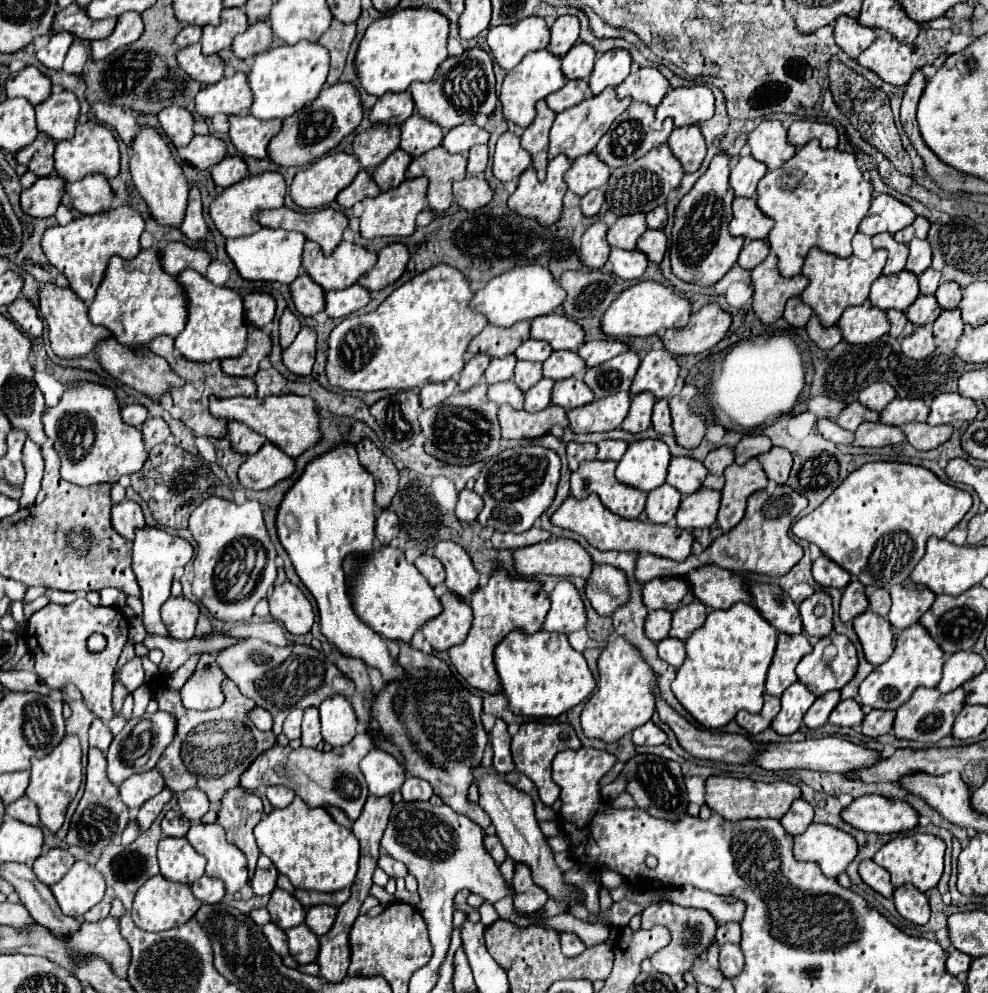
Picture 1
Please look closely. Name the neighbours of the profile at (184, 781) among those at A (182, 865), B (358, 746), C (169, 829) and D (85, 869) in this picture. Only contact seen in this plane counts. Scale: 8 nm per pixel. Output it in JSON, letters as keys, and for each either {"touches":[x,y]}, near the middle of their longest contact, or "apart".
{"A":"apart","B":{"touches":[252,761]},"C":"apart","D":"apart"}

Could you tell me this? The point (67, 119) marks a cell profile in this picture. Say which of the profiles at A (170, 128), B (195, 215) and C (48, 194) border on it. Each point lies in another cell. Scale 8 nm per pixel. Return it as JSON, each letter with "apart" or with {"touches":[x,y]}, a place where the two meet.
{"A":"apart","B":"apart","C":"apart"}

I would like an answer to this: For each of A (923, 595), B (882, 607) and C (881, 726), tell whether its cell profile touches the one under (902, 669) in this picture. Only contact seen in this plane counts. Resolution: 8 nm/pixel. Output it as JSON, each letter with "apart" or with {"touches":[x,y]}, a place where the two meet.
{"A":{"touches":[907,627]},"B":"apart","C":{"touches":[884,709]}}

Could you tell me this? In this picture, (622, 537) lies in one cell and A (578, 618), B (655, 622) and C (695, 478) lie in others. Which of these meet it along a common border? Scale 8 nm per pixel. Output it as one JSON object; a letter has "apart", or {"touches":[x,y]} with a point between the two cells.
{"A":"apart","B":"apart","C":"apart"}

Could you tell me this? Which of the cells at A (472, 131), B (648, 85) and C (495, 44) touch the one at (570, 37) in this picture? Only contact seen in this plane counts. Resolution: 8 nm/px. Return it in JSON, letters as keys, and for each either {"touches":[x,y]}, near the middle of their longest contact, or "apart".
{"A":"apart","B":"apart","C":{"touches":[550,36]}}

